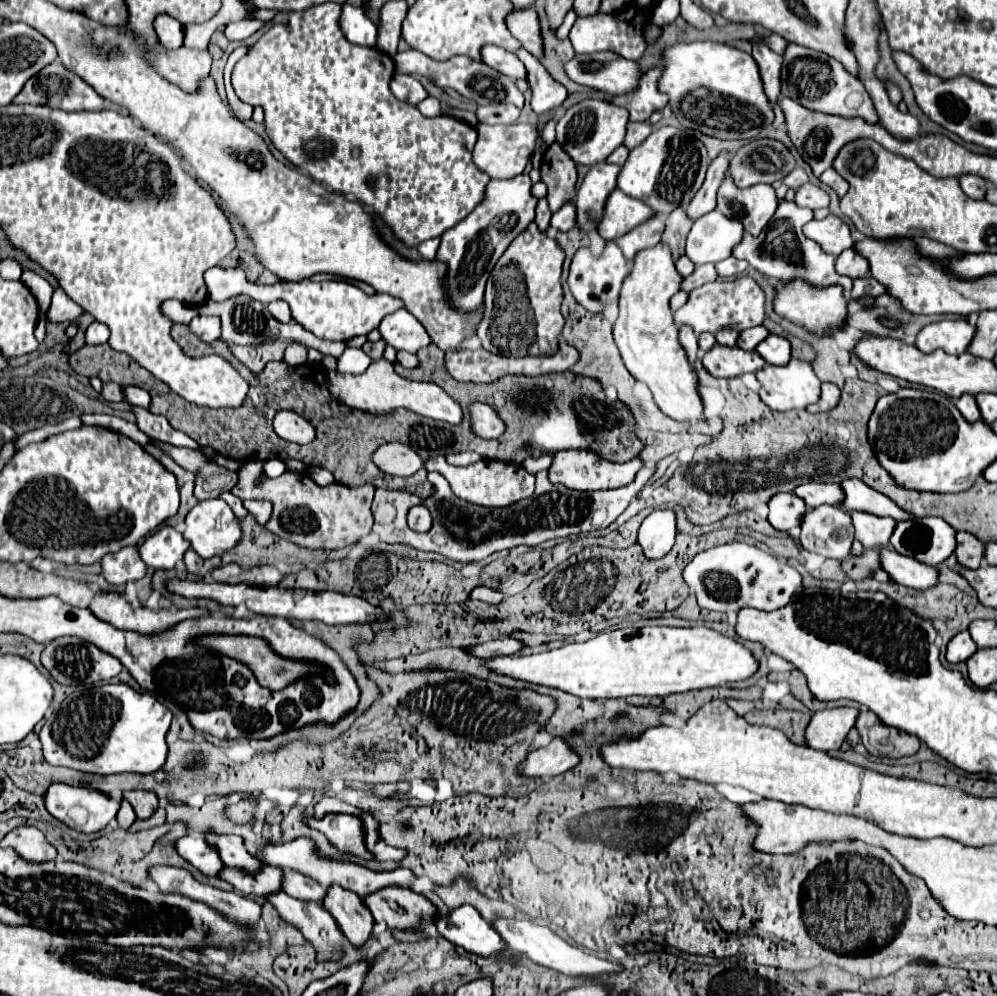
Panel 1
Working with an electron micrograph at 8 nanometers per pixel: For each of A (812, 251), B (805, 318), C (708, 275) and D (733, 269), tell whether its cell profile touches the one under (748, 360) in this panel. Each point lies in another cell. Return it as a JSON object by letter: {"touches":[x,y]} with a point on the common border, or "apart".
{"A":"apart","B":"apart","C":"apart","D":"apart"}

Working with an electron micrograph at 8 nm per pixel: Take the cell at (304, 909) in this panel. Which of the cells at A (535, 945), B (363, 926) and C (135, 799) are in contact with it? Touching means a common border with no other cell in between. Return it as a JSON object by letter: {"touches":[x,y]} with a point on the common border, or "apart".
{"A":"apart","B":{"touches":[332,917]},"C":"apart"}

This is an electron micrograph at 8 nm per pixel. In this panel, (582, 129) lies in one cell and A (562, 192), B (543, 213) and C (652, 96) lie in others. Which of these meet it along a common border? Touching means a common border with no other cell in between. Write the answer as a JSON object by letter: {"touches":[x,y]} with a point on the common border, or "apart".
{"A":{"touches":[566,153]},"B":"apart","C":{"touches":[620,106]}}

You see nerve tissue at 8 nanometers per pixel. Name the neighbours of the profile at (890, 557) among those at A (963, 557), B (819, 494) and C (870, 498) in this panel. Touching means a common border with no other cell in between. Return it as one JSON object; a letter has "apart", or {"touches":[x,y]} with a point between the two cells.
{"A":"apart","B":"apart","C":"apart"}

